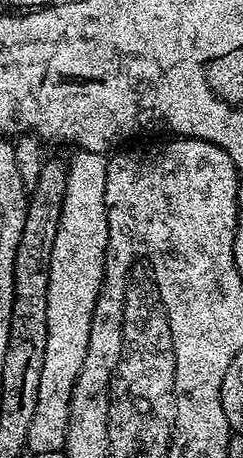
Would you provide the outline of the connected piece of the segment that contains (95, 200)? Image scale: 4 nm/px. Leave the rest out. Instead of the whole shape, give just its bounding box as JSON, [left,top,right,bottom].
[42,151,108,383]

